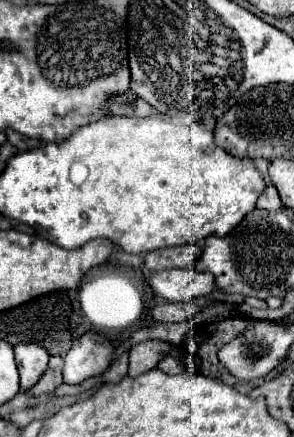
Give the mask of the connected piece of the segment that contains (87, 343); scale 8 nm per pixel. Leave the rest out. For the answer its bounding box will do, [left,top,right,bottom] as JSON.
[64,333,114,385]

